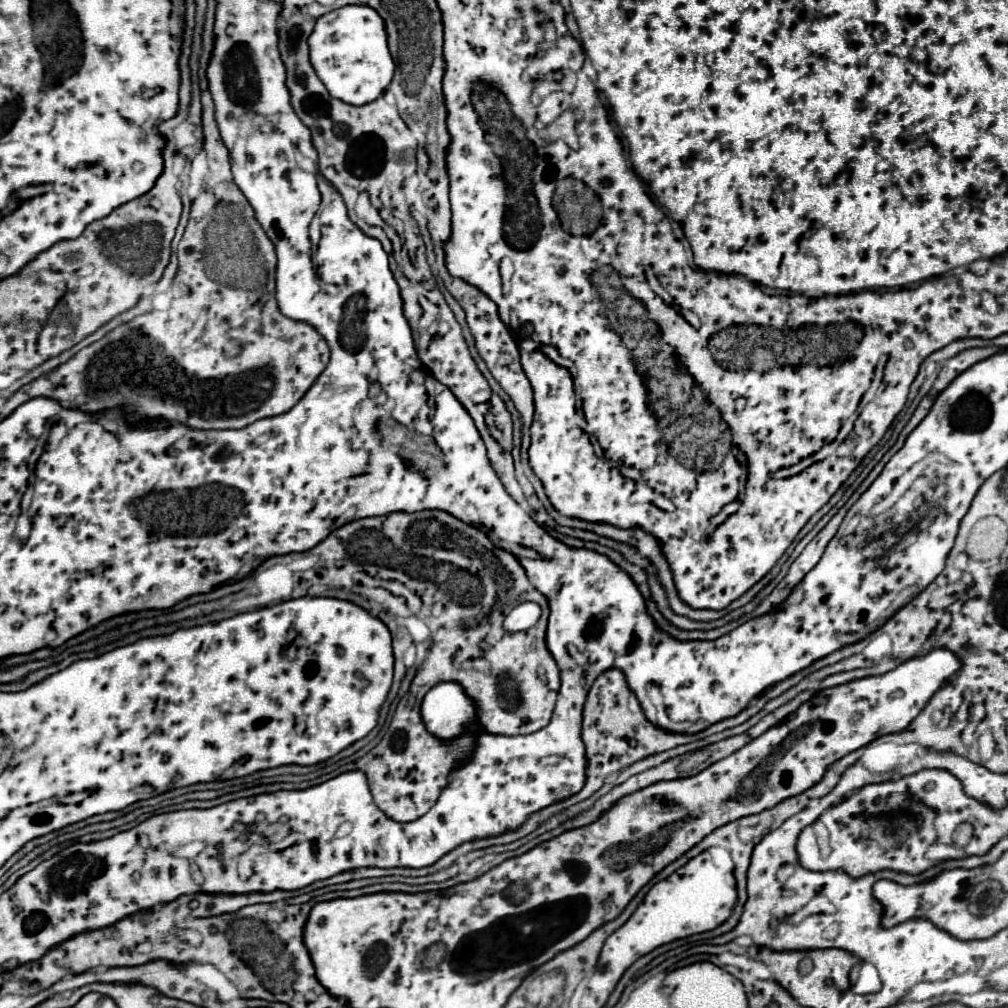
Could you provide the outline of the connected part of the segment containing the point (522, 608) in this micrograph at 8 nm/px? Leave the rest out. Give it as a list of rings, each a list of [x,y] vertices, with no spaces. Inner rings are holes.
[[[523,602],[519,606],[515,606],[509,616],[505,618],[503,628],[507,632],[521,632],[521,630],[529,630],[541,616],[541,608],[535,602]]]

